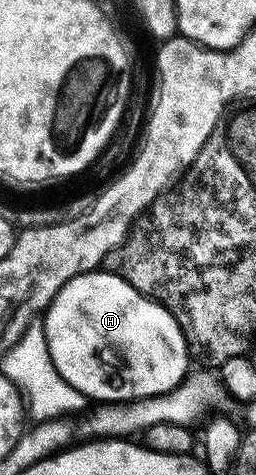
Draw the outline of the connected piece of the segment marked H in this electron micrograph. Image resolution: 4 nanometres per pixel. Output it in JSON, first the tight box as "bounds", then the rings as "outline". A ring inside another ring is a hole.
{"bounds":[43,271,191,403],"outline":[[[88,271],[86,275],[67,281],[44,312],[43,326],[55,369],[76,391],[83,393],[86,400],[127,403],[129,400],[167,394],[186,382],[188,375],[185,374],[189,371],[191,356],[173,314],[111,271]]]}

